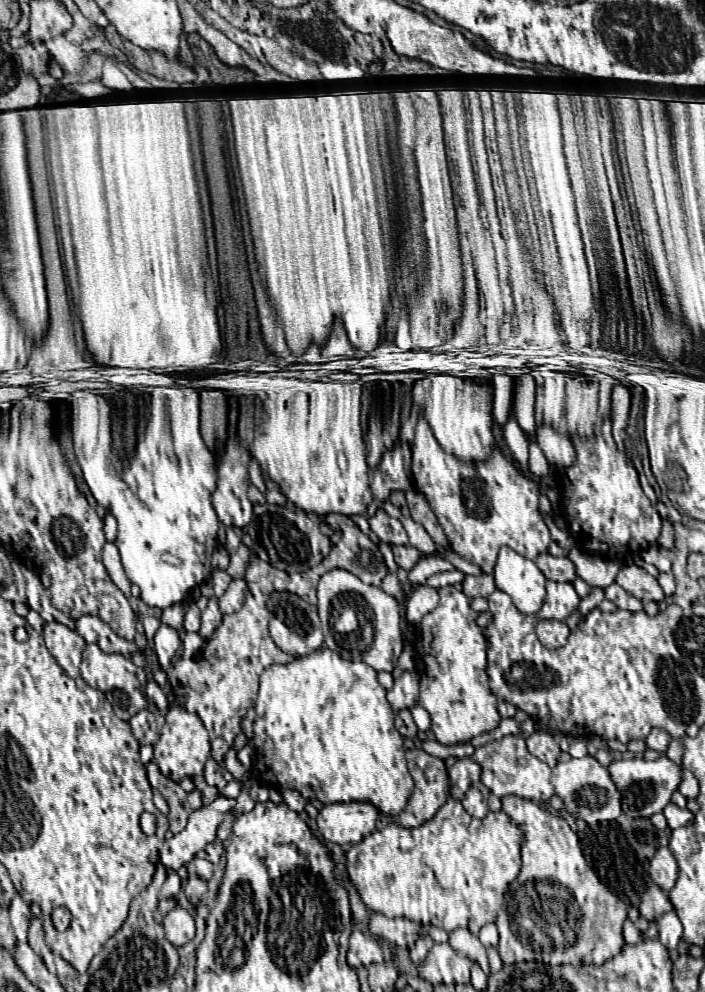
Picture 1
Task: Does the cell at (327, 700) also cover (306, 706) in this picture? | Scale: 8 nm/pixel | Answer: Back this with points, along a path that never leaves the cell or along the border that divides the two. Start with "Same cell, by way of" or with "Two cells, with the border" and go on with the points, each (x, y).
Same cell, by way of (317, 701)

